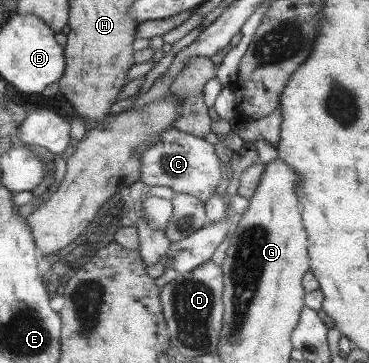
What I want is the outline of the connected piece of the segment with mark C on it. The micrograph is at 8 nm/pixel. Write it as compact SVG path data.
M175 127L163 131L161 138L155 144L143 150L139 161L138 169L145 188L167 186L175 195L184 193L203 203L215 192L221 178L220 166L213 145L203 138L183 133Z

